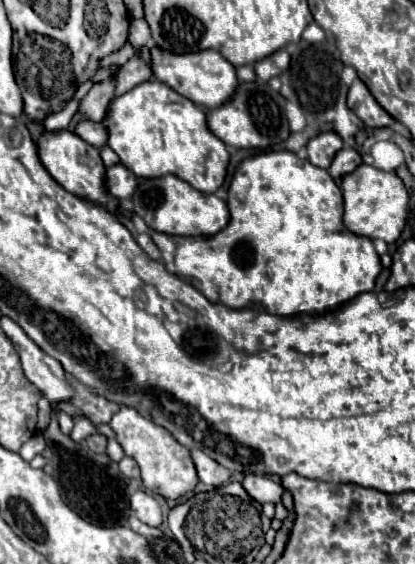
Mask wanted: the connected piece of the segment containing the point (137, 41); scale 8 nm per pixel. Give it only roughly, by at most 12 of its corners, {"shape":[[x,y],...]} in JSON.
{"shape":[[144,20],[130,22],[128,42],[136,48],[150,42]]}

